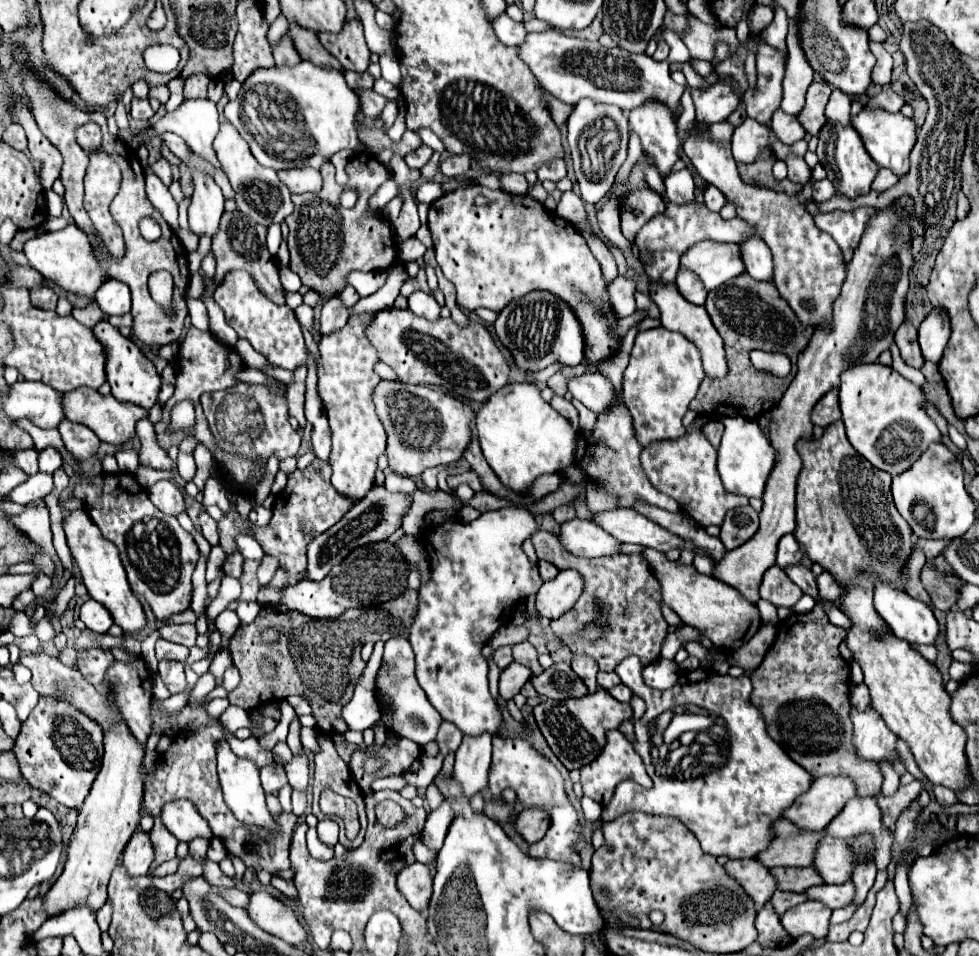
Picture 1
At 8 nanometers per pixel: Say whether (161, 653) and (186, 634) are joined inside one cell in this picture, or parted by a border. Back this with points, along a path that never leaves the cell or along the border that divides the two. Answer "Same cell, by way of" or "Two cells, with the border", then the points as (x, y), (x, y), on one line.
Two cells, with the border (161, 637), (164, 638), (164, 640), (169, 640), (170, 642), (175, 642), (176, 644), (187, 646), (189, 649)

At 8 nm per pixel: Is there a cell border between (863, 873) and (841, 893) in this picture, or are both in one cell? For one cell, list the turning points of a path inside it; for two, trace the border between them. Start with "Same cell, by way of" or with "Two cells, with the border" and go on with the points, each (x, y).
Two cells, with the border (852, 881), (854, 883), (854, 886), (856, 887), (855, 901), (853, 901), (853, 904)

